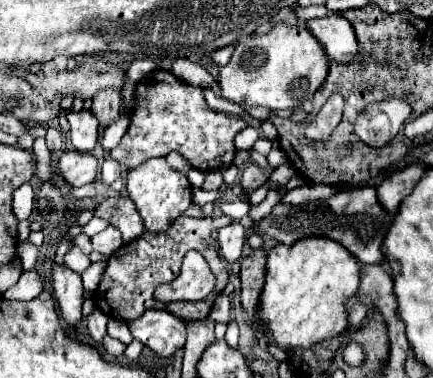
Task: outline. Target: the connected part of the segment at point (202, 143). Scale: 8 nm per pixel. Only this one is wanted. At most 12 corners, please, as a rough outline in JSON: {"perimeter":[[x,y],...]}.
{"perimeter":[[167,70],[137,84],[113,160],[225,170],[243,118]]}

